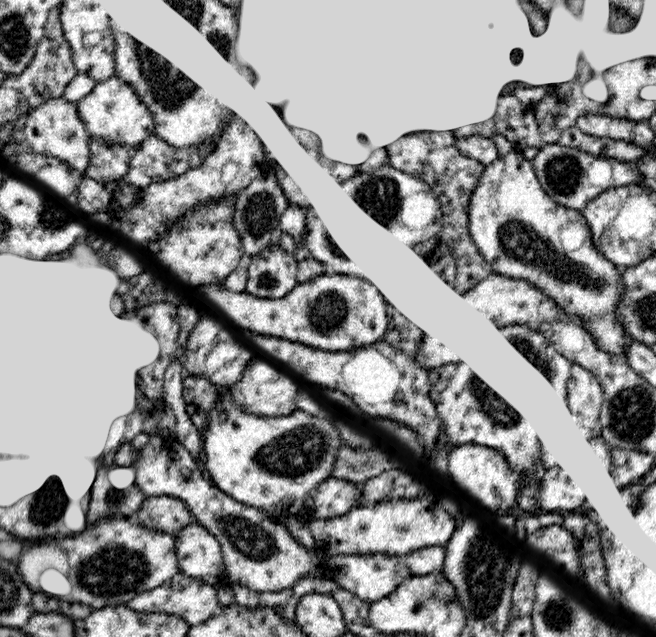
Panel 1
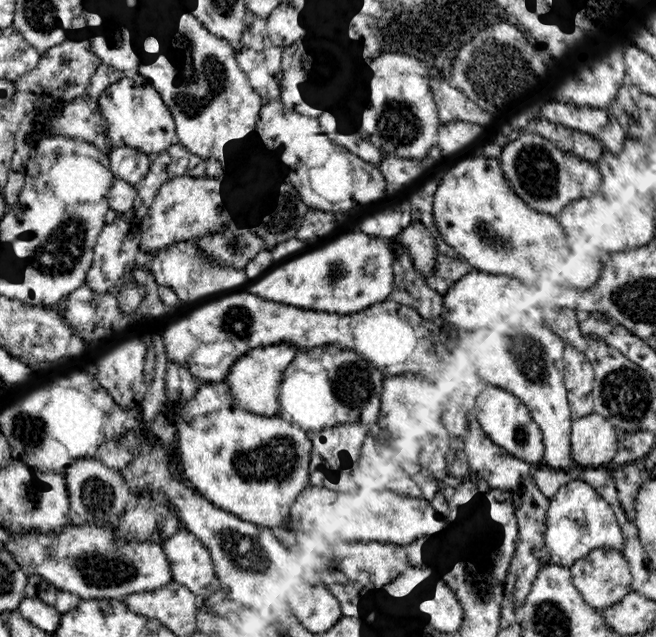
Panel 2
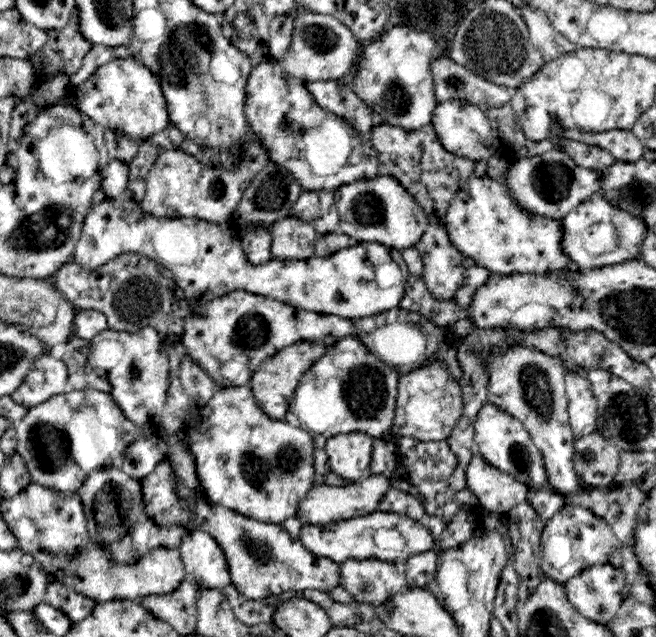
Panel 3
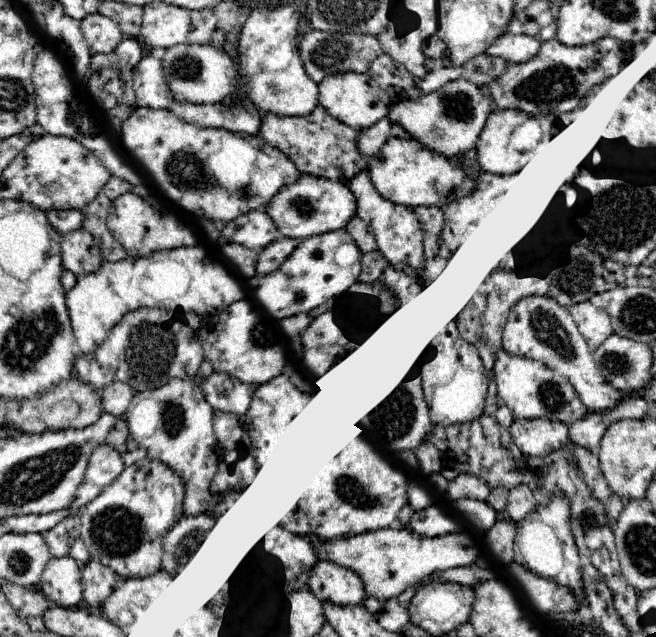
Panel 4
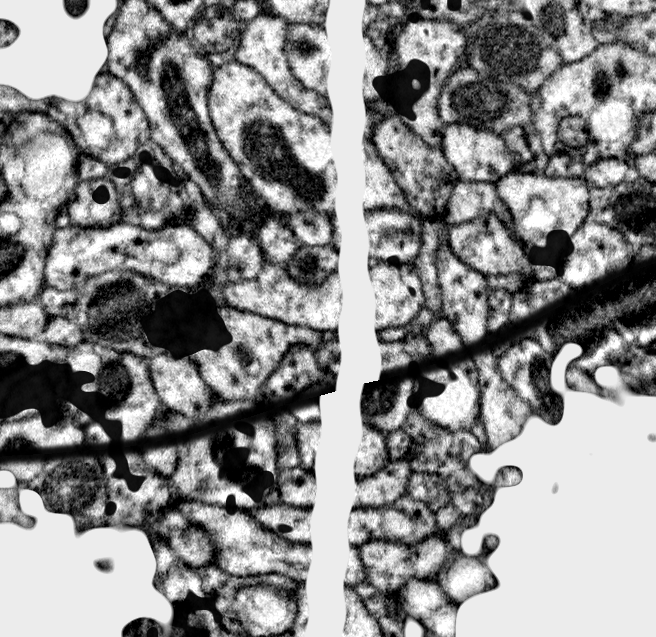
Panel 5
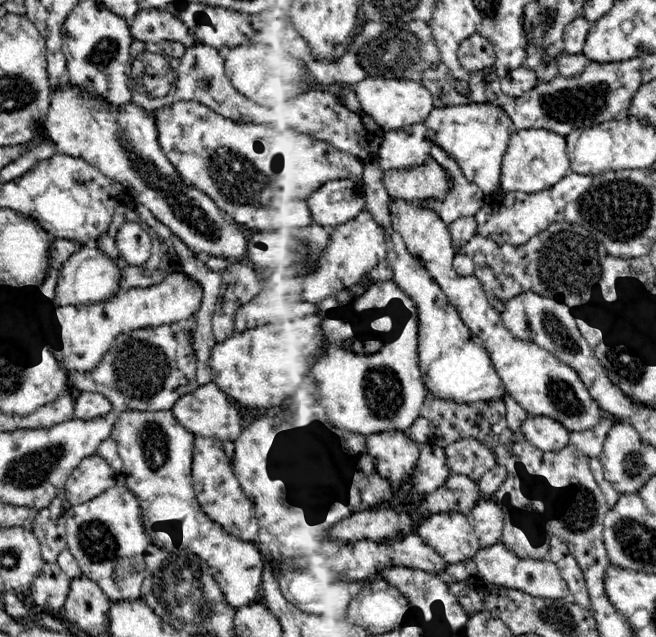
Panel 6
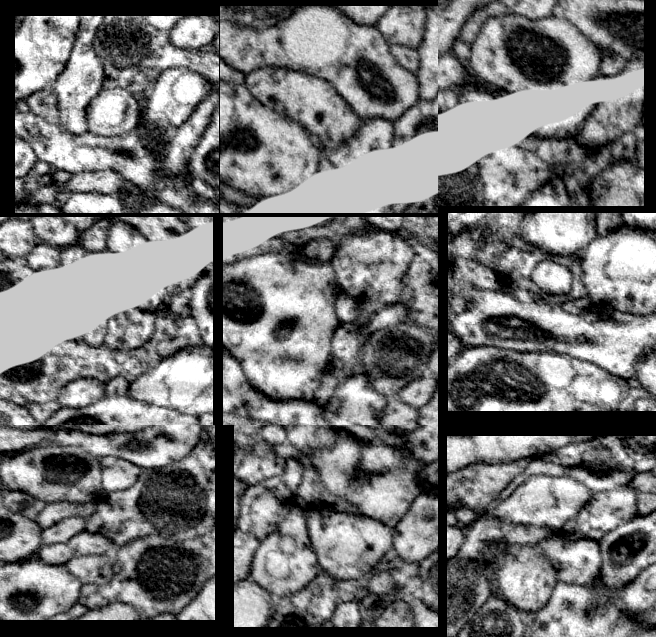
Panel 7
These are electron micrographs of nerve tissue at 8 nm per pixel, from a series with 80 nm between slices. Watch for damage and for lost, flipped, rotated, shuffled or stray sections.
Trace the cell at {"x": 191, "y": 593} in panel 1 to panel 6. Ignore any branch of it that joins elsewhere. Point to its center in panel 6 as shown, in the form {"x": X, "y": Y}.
{"x": 179, "y": 587}

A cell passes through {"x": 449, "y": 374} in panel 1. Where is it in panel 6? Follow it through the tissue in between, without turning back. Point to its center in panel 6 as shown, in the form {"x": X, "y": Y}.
{"x": 548, "y": 323}

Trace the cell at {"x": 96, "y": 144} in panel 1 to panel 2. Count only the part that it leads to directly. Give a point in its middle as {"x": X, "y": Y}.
{"x": 125, "y": 164}

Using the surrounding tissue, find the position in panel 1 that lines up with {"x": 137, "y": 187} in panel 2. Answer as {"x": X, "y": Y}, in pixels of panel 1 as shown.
{"x": 107, "y": 191}

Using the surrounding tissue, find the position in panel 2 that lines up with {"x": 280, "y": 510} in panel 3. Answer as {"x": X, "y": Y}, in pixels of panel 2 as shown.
{"x": 270, "y": 513}

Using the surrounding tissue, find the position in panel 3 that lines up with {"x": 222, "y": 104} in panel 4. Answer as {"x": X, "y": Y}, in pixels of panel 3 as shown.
{"x": 341, "y": 87}

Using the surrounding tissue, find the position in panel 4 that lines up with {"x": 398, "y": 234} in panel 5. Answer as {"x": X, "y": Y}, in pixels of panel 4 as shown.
{"x": 317, "y": 205}

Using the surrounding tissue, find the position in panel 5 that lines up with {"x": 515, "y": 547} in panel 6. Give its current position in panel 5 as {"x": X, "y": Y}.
{"x": 447, "y": 591}

